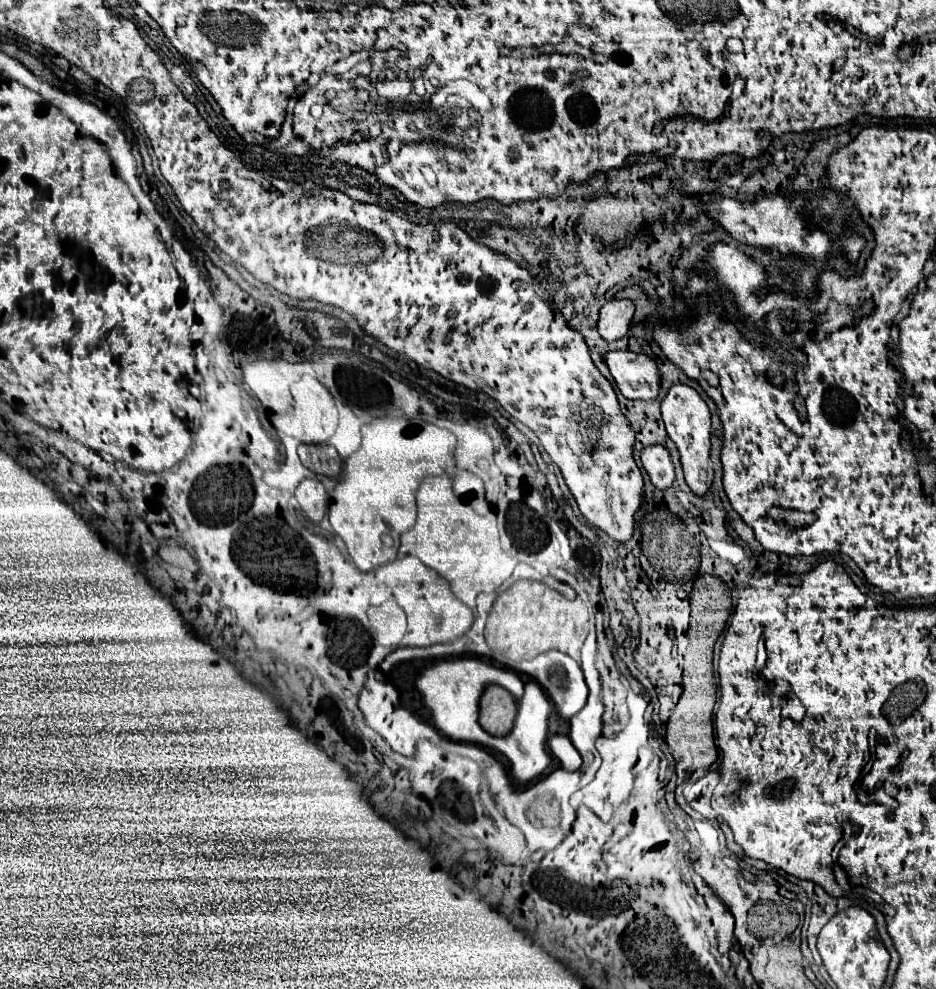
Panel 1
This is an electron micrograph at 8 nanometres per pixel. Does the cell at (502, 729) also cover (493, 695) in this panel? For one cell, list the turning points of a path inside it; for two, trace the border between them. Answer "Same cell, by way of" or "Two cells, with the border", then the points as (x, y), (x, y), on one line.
Same cell, by way of (494, 712)

